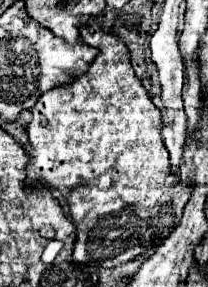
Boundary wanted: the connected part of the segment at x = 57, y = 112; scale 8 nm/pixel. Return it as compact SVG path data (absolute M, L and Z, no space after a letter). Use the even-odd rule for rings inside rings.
M96 20L82 26L80 36L84 44L98 48L100 54L87 72L64 86L44 92L30 110L28 184L44 182L66 200L78 230L74 262L114 268L162 244L168 232L178 226L192 190L170 168L169 153L160 136L160 110L152 104L146 88L136 78L126 44L120 38L106 34ZM102 46L112 46L112 52L102 52Z

